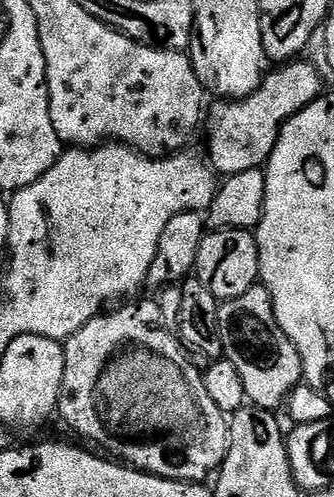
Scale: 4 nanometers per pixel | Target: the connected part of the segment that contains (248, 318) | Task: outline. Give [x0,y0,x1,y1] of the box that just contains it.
[219,283,304,411]

